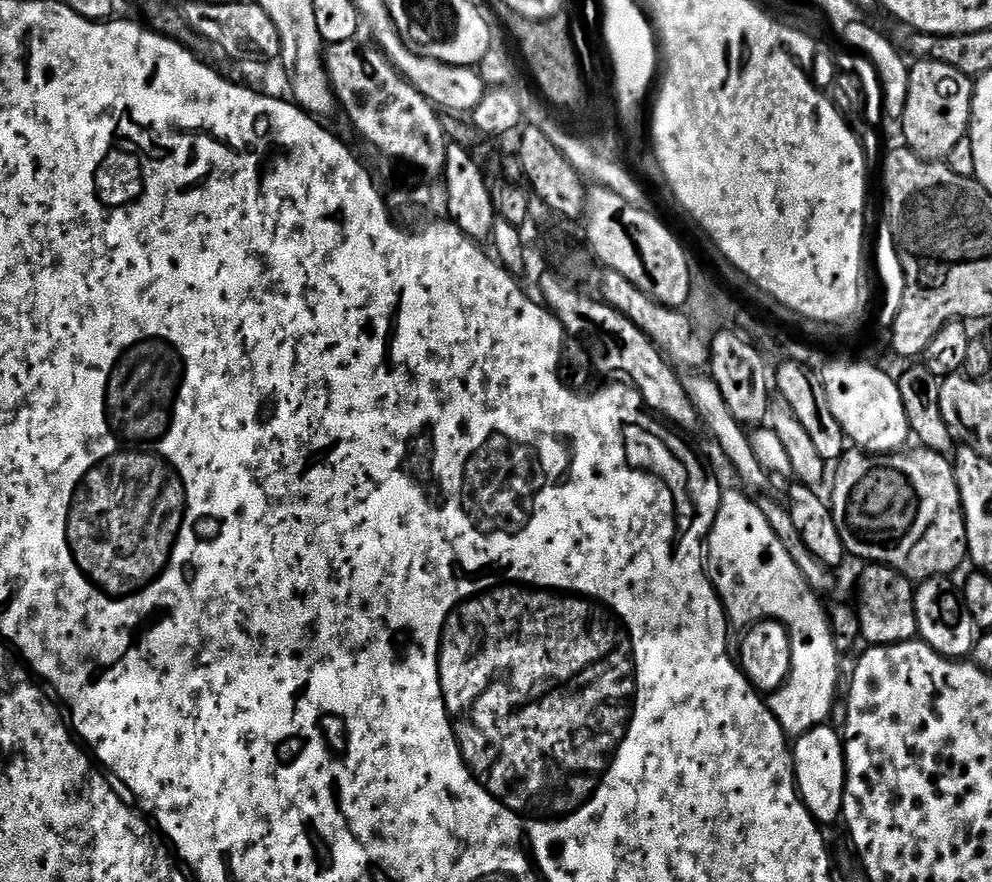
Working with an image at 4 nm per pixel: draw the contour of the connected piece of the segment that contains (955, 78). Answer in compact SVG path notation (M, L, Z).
M920 58L915 63L908 70L904 117L898 124L899 127L904 127L903 143L914 155L924 160L940 162L968 135L968 125L972 122L974 80L973 77L954 70L954 66L946 66L946 62Z

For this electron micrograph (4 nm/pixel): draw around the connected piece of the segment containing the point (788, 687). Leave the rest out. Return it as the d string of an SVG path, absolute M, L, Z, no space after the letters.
M725 491L721 495L706 541L706 571L716 588L717 596L724 604L724 612L728 615L729 625L733 629L747 630L761 620L776 620L788 629L792 639L792 669L785 683L767 697L766 703L785 734L795 738L829 719L828 715L836 704L836 687L840 684L842 652L836 646L825 605L820 605L821 597L807 584L802 571L786 552L786 546L771 529L759 503L752 502L747 491L741 491Z

